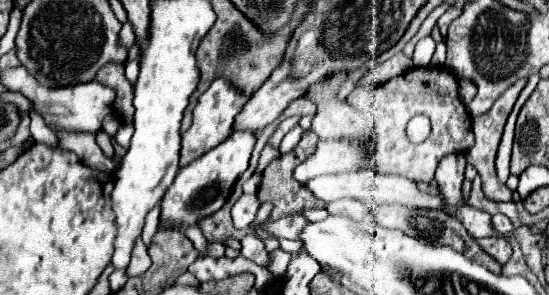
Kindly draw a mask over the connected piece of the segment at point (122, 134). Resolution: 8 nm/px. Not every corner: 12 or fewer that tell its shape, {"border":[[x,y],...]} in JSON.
{"border":[[121,124],[113,136],[119,146],[127,150],[133,124]]}

